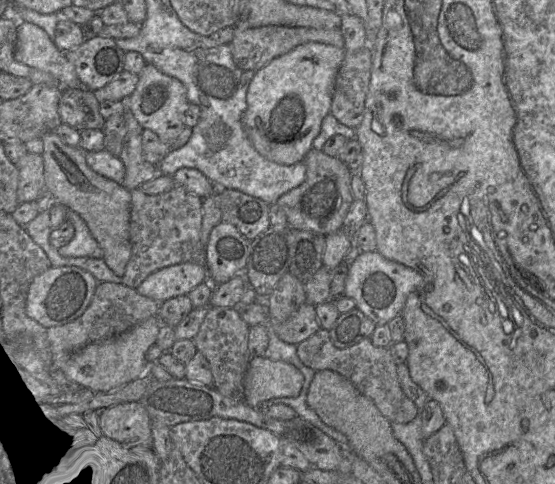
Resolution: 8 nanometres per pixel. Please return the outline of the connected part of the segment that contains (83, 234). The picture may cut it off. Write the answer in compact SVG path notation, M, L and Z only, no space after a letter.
M76 212L68 215L74 226L74 236L68 244L58 251L61 256L77 256L85 258L103 258L101 245L92 235L85 220Z

